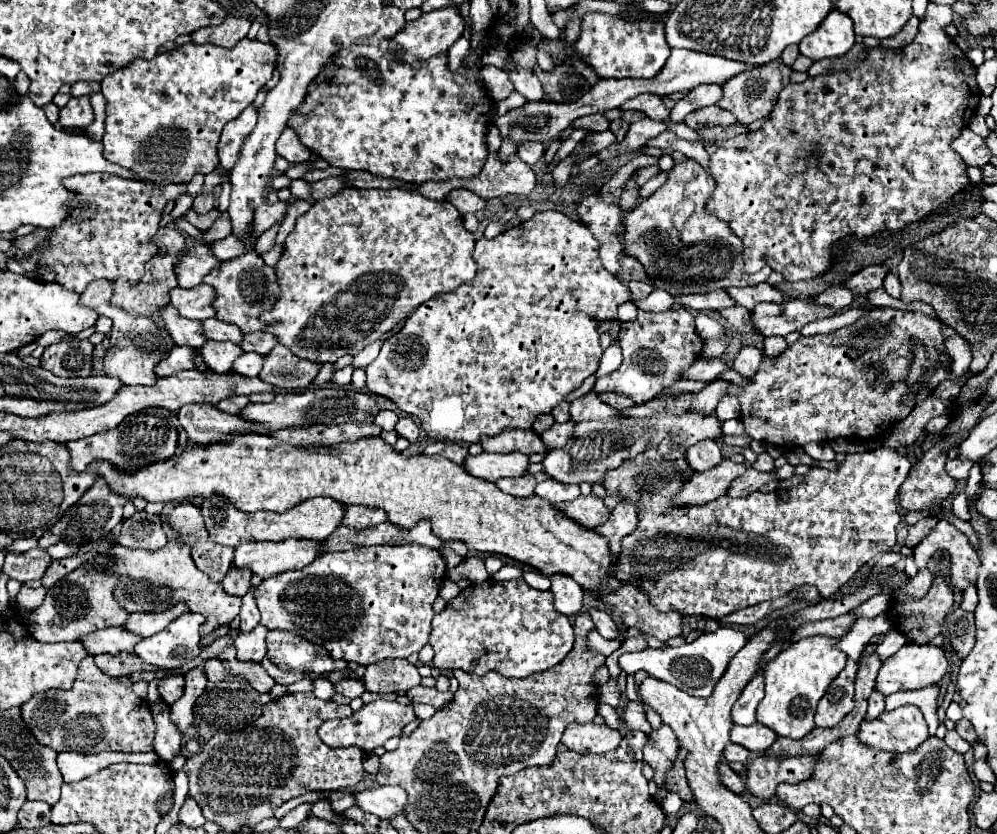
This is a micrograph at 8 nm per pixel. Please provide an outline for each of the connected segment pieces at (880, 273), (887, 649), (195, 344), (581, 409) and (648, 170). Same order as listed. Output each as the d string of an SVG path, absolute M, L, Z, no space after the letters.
M868 266L868 268L860 270L858 274L854 274L850 280L846 280L846 286L848 286L848 290L854 290L856 296L868 294L876 288L882 288L886 274L888 274L886 266Z
M890 630L890 632L886 632L884 640L876 646L876 652L878 652L880 660L886 660L886 658L890 658L892 654L896 654L904 644L906 644L904 634L900 634L898 630Z
M164 306L160 310L160 318L162 318L164 328L168 330L168 334L172 336L172 340L174 340L176 346L190 346L194 350L200 350L202 344L206 342L206 338L202 334L200 322L198 320L182 318L176 308Z
M594 390L584 394L582 398L574 400L570 404L570 414L572 414L574 422L582 422L586 418L598 418L598 420L616 420L616 418L620 418L620 416L616 416L618 412L614 408L600 402L600 396Z
M646 166L646 168L638 168L636 170L636 184L638 186L642 186L642 184L646 184L652 176L656 176L658 174L658 168L656 166Z

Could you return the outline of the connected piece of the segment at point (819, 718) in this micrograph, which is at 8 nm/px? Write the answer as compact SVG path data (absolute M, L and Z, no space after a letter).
M848 660L844 670L828 686L826 694L818 702L818 710L816 710L816 726L818 728L832 728L832 726L840 724L840 720L852 710L856 668L858 668L858 664L854 660Z

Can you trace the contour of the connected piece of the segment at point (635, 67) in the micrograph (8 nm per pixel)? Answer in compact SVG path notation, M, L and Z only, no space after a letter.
M588 12L580 24L580 36L574 52L600 78L654 78L670 56L670 46L664 38L664 22L652 18L626 18L600 12Z

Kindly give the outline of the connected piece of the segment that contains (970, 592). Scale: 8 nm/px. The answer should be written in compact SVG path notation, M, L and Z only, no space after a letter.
M968 586L968 588L962 592L962 604L960 604L960 608L962 608L962 610L968 610L968 612L974 612L976 606L978 606L976 586Z

